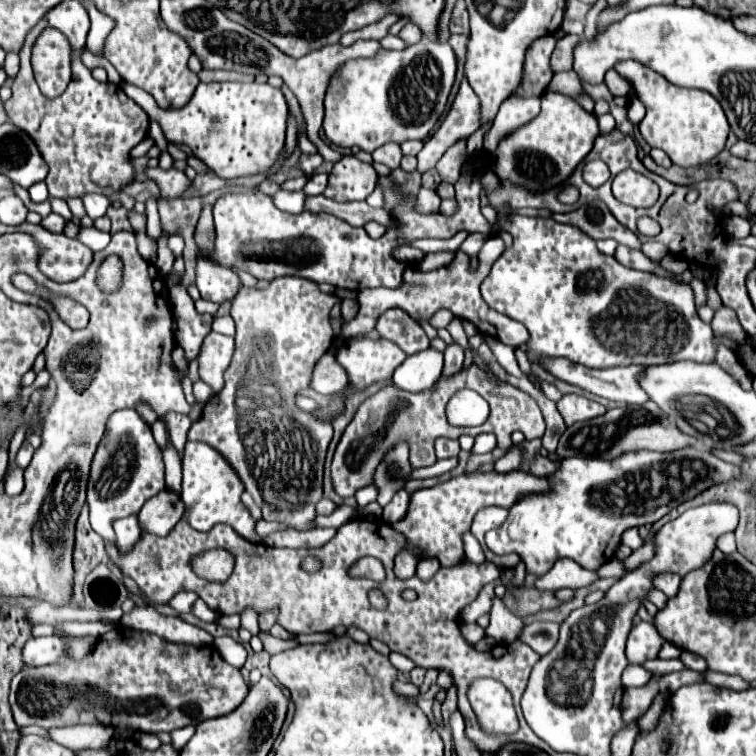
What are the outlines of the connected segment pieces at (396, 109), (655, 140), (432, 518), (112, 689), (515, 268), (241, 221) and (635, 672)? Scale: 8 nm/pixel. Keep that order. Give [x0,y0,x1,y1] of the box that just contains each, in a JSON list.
[[325,41,457,153],[615,59,729,167],[393,471,551,567],[9,627,249,733],[481,215,717,369],[197,168,491,289],[623,665,651,687]]

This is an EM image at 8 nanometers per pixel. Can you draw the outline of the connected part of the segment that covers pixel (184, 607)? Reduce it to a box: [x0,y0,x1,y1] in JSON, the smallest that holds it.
[171,591,197,613]

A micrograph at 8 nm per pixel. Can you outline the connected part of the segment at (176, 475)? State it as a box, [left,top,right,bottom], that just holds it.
[163,443,181,495]

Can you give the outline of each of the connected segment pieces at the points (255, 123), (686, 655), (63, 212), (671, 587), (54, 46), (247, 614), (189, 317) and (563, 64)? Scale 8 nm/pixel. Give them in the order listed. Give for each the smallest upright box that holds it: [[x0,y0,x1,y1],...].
[[121,83,287,179],[679,651,707,671],[49,199,79,223],[655,575,679,597],[33,29,69,97],[241,609,260,636],[169,287,211,361],[551,35,583,71]]

